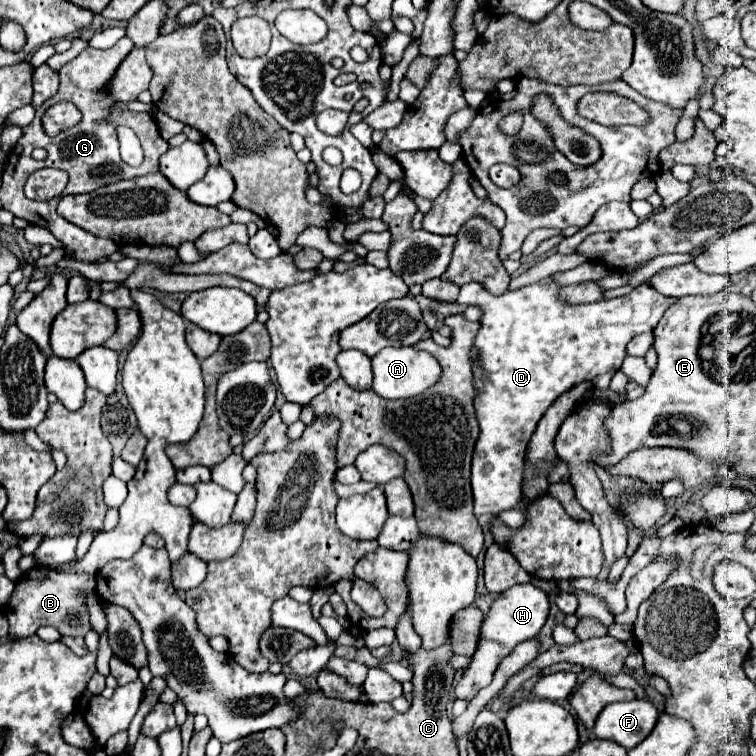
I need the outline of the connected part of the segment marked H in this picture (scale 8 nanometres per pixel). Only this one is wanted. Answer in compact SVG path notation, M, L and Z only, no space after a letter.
M521 584L505 590L493 604L491 610L483 622L481 628L481 638L479 638L479 648L473 656L473 662L465 668L461 680L455 686L455 698L471 700L475 694L491 684L491 678L499 666L499 662L519 644L529 638L535 638L539 630L543 628L545 620L549 616L549 596L541 590L535 588L533 584Z

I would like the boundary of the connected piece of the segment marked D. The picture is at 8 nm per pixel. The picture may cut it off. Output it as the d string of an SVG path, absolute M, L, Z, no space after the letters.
M539 280L535 284L523 286L519 290L509 290L503 296L493 296L485 286L477 282L469 282L461 286L459 302L475 302L483 308L481 328L475 336L471 360L473 360L473 378L475 378L475 416L481 428L477 438L473 460L471 460L471 488L475 498L475 516L497 516L503 510L523 510L527 506L521 504L521 478L527 442L535 432L537 422L545 414L545 410L571 386L581 384L585 380L593 380L597 374L607 370L619 370L621 360L625 358L625 346L637 334L653 330L665 310L675 302L659 294L655 288L647 284L635 288L627 296L601 300L593 304L561 304L557 298L559 286L551 280Z

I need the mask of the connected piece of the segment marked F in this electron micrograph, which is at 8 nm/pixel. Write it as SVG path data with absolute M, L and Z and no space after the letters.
M635 698L631 702L613 702L599 714L593 734L595 738L613 740L629 750L651 734L657 716L659 710L649 700Z

